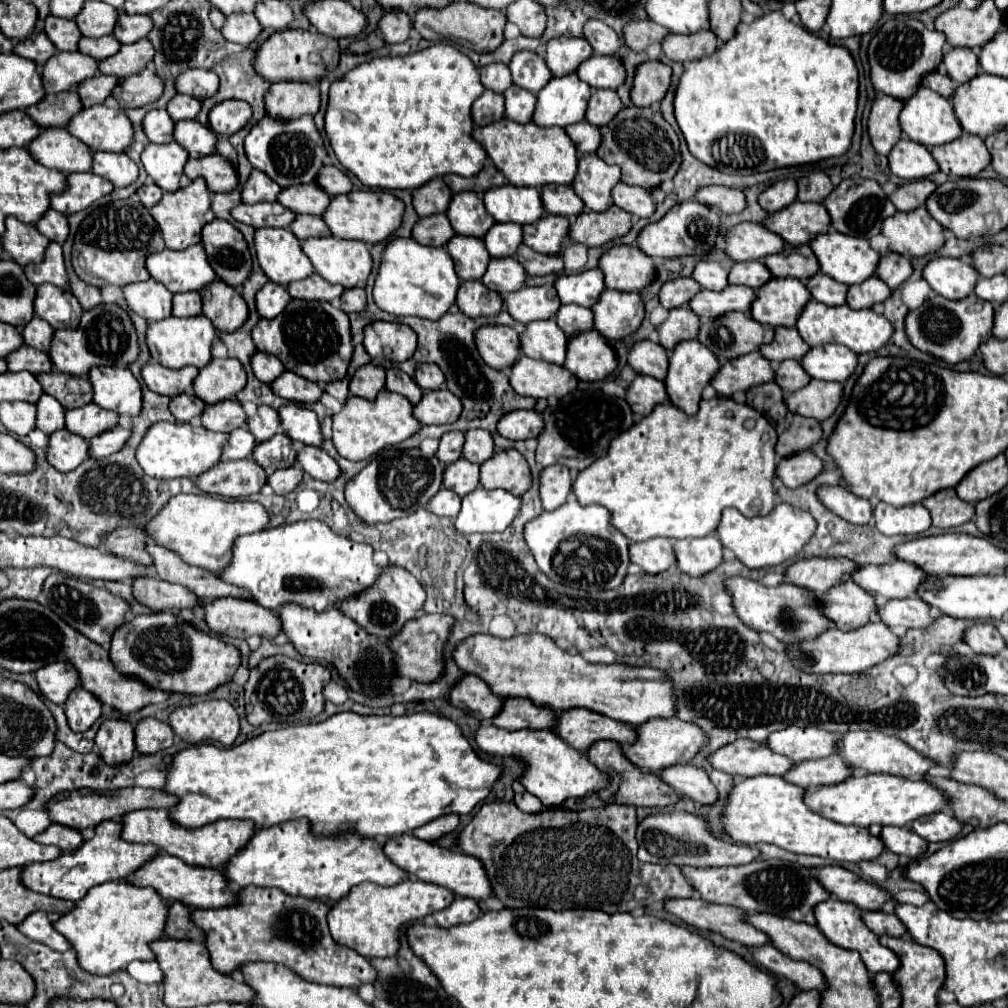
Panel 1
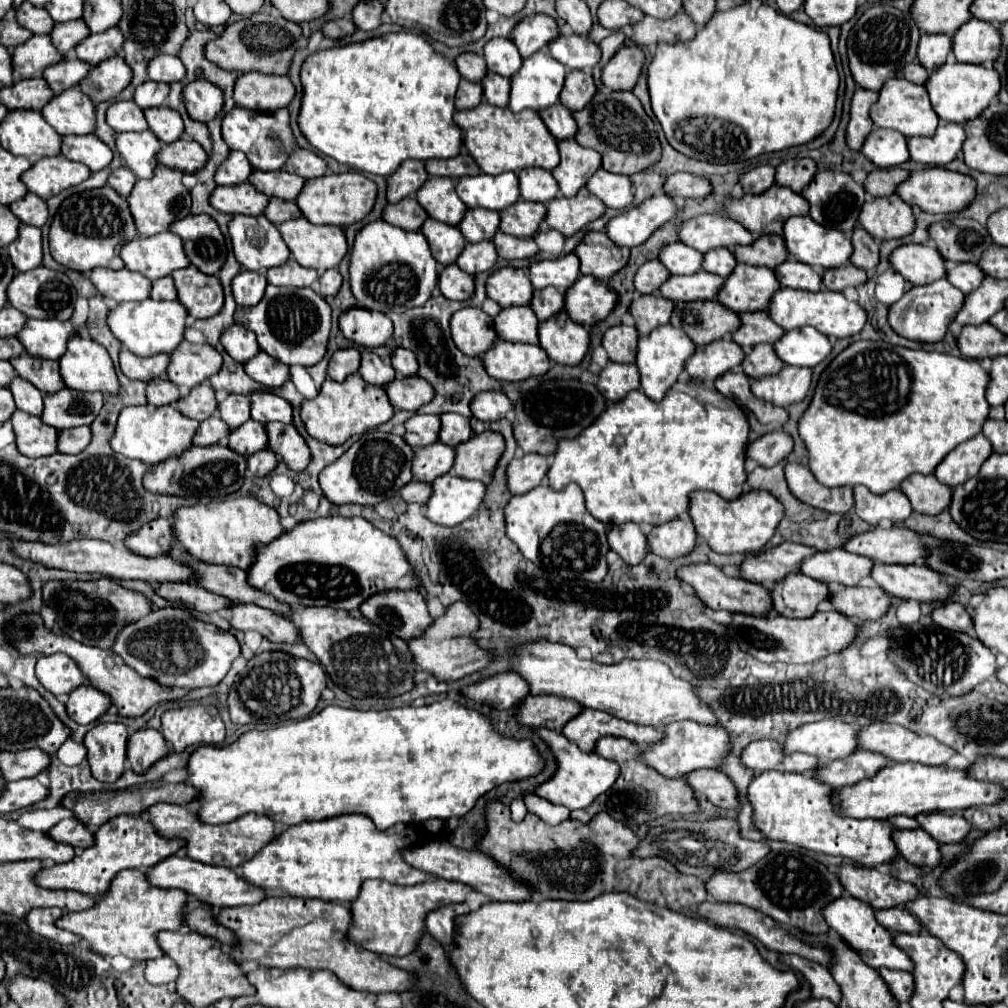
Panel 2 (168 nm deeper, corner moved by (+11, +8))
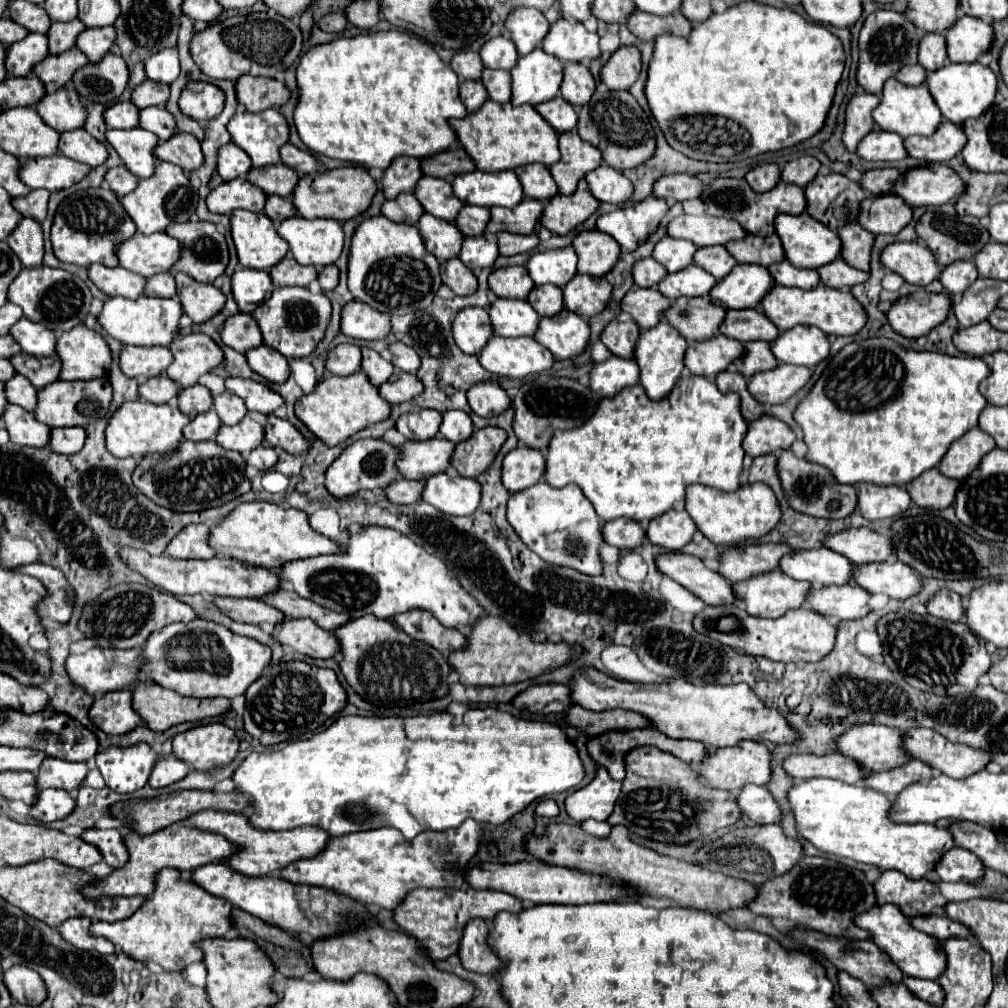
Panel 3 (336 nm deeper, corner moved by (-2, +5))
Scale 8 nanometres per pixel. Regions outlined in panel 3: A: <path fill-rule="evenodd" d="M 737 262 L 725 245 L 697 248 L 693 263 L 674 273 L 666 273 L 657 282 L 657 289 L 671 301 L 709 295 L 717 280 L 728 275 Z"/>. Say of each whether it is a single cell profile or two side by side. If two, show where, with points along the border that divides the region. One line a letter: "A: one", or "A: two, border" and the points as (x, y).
A: two, border (693, 262), (695, 265), (705, 269), (716, 280)

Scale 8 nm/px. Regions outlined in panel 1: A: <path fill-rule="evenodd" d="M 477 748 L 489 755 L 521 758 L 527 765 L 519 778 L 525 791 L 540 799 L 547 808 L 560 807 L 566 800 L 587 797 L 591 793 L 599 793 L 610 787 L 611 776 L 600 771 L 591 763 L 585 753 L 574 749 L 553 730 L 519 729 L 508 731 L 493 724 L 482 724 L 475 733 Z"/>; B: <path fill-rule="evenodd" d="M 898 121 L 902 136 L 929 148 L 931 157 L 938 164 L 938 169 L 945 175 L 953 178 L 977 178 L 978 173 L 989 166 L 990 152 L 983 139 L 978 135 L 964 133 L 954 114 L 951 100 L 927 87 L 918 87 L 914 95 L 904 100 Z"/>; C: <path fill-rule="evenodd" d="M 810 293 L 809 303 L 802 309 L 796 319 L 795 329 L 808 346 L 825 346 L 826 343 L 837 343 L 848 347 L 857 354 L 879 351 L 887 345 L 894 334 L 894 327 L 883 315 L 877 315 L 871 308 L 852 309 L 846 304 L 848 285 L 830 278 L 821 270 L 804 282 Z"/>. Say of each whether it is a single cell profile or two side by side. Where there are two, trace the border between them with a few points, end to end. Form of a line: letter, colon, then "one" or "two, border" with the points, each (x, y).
A: one
B: two, border (963, 132), (948, 142), (928, 147)
C: two, border (811, 298), (828, 305), (845, 304)

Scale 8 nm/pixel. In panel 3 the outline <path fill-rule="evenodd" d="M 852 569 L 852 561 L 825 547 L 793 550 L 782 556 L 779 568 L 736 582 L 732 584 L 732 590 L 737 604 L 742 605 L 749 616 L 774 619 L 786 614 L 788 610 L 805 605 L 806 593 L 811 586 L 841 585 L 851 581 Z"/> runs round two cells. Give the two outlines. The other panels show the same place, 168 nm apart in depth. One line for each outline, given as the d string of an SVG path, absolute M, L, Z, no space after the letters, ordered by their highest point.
M821 547L793 550L782 556L779 570L814 587L841 585L852 579L853 563L833 550Z
M779 568L763 574L756 574L748 580L732 584L737 604L742 605L749 616L757 618L779 618L788 610L801 608L805 605L806 593L811 587L809 582L797 581L784 574Z

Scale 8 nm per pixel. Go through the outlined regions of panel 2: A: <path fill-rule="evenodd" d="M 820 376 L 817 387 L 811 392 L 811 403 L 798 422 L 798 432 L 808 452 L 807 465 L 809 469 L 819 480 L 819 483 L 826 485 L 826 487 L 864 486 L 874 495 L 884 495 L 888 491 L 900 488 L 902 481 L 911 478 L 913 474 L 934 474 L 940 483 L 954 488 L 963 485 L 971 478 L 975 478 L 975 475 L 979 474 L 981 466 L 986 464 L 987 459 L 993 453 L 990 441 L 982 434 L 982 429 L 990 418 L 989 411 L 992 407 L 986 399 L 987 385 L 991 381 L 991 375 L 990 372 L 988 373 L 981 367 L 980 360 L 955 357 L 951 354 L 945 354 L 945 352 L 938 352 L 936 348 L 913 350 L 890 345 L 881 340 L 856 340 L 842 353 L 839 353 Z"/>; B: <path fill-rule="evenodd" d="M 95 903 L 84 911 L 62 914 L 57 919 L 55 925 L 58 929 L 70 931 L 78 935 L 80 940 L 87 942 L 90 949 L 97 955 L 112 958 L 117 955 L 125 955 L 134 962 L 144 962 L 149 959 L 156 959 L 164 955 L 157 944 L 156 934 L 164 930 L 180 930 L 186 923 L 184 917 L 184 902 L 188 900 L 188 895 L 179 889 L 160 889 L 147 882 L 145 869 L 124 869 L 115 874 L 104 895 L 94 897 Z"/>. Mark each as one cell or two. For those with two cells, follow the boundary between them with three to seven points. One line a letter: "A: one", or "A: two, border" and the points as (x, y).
A: two, border (981, 434), (977, 433), (968, 441), (957, 445), (941, 461), (934, 473)
B: one

